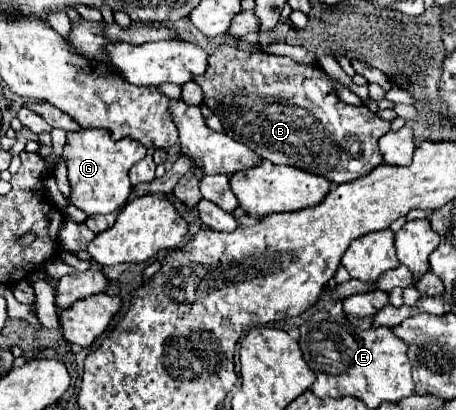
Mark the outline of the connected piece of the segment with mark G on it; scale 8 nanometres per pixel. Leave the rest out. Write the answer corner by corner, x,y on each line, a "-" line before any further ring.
82,129
78,133
68,133
62,159
68,167
68,181
72,189
70,203
88,215
118,213
132,191
128,171
144,155
146,147
140,141
134,141
130,137
114,141
106,129

